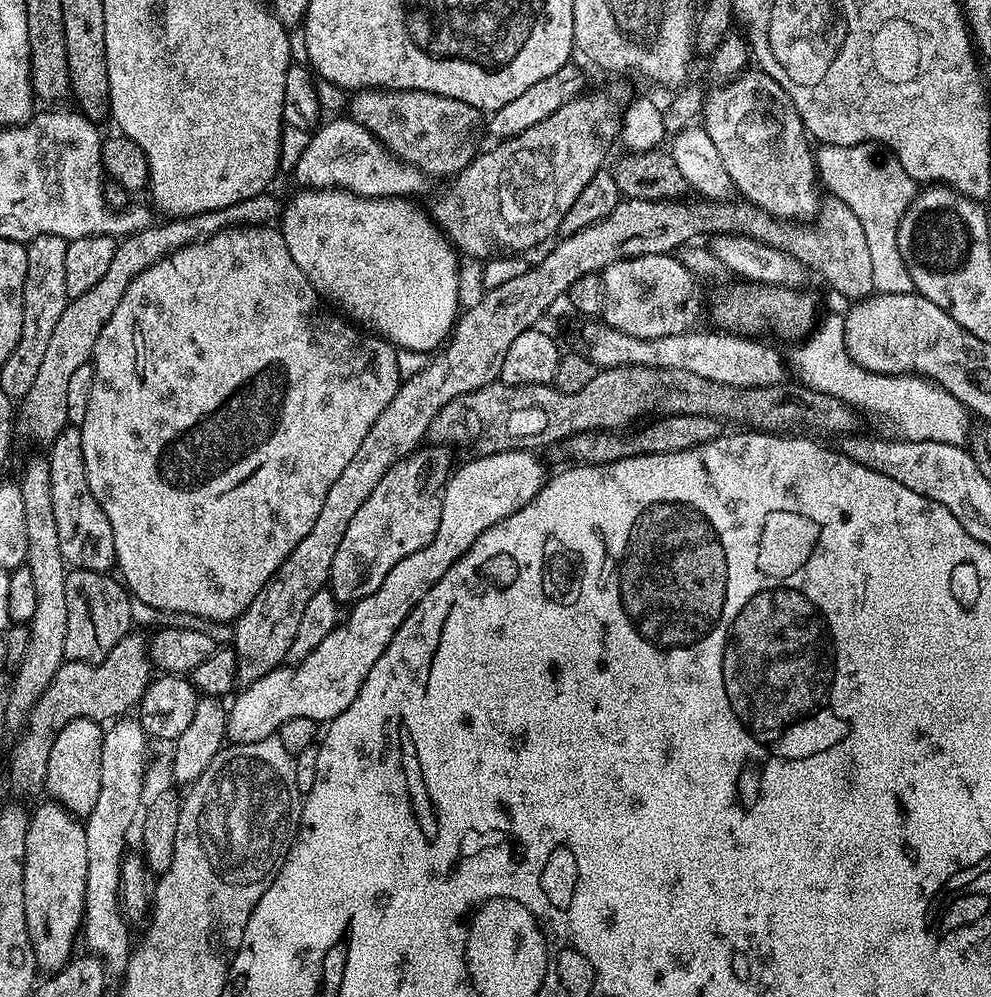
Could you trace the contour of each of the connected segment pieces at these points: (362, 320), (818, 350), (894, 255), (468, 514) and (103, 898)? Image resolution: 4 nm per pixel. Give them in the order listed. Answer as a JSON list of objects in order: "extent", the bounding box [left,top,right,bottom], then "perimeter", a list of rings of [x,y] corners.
[{"extent":[278,188,462,354],"perimeter":[[[310,188],[297,191],[297,193],[297,196],[289,204],[285,203],[283,205],[278,227],[282,238],[286,242],[286,250],[290,250],[290,258],[294,258],[295,264],[298,265],[298,270],[302,270],[302,274],[306,274],[306,278],[314,286],[316,293],[327,301],[329,305],[337,304],[337,306],[332,306],[339,309],[349,321],[355,322],[361,329],[387,340],[389,344],[397,349],[423,352],[425,354],[435,353],[451,337],[454,325],[458,319],[458,313],[462,308],[462,303],[460,304],[461,257],[456,249],[453,248],[447,236],[433,222],[431,215],[425,209],[423,212],[416,205],[419,203],[398,196],[367,200],[364,196],[356,196],[352,192],[343,192],[341,188]]]},{"extent":[790,316,974,445],"perimeter":[[[828,316],[819,321],[809,336],[795,345],[790,364],[796,367],[799,383],[830,394],[847,404],[857,413],[877,416],[884,424],[893,428],[895,435],[910,442],[946,442],[967,445],[974,424],[970,413],[954,394],[925,377],[915,374],[891,376],[878,374],[858,366],[848,357],[844,345],[844,316]]]},{"extent":[820,144,918,293],"perimeter":[[[858,144],[832,148],[832,155],[824,166],[821,165],[820,180],[835,199],[843,202],[858,217],[869,245],[876,292],[908,293],[914,290],[913,280],[902,262],[901,251],[897,248],[897,230],[905,210],[916,197],[918,184],[906,174],[895,156],[878,156],[872,151],[874,150],[869,145]]]},{"extent":[227,450,546,744],"perimeter":[[[521,450],[465,459],[463,461],[465,464],[461,468],[459,465],[449,475],[448,482],[444,486],[442,514],[434,538],[430,538],[430,542],[422,550],[414,550],[414,554],[398,562],[386,574],[378,590],[352,604],[343,619],[337,623],[336,628],[330,630],[330,634],[326,634],[326,638],[322,638],[318,646],[314,646],[314,650],[301,664],[275,668],[273,672],[266,674],[266,678],[258,678],[258,682],[237,691],[236,701],[228,708],[227,739],[234,744],[262,742],[266,738],[276,736],[280,727],[290,722],[290,718],[310,718],[317,722],[327,722],[342,714],[342,710],[346,710],[346,706],[350,706],[350,702],[358,698],[358,690],[362,690],[362,682],[366,682],[366,674],[374,670],[374,662],[382,658],[398,626],[406,622],[414,606],[418,606],[418,602],[426,598],[426,594],[440,581],[442,574],[446,574],[446,570],[450,570],[454,562],[461,560],[470,550],[470,546],[474,546],[479,536],[490,530],[490,526],[510,518],[510,514],[522,510],[522,506],[531,504],[532,499],[539,494],[546,483],[546,475],[544,476],[544,468],[536,456],[539,455]]]},{"extent":[82,718,150,978],"perimeter":[[[117,718],[104,728],[98,802],[94,802],[94,810],[90,810],[83,821],[86,830],[86,898],[82,940],[88,943],[87,951],[101,960],[107,975],[112,978],[123,977],[134,947],[134,940],[128,937],[130,925],[125,922],[120,909],[120,867],[126,855],[124,843],[128,840],[128,831],[131,828],[133,831],[145,799],[144,767],[148,764],[148,744],[150,737],[139,719]]]}]

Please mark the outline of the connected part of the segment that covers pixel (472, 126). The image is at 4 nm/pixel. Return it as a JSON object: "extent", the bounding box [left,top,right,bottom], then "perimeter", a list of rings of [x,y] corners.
{"extent":[351,88,486,178],"perimeter":[[[370,88],[360,90],[351,97],[351,119],[357,120],[366,130],[370,130],[387,148],[400,159],[405,160],[410,166],[422,170],[429,178],[457,176],[469,162],[481,151],[480,132],[485,131],[486,120],[479,108],[472,108],[464,100],[455,100],[439,96],[433,92],[419,92],[418,90],[385,90]]]}

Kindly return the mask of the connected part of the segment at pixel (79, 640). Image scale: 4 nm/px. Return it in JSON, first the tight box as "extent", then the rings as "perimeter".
{"extent":[65,568,133,664],"perimeter":[[[72,568],[66,578],[65,657],[87,664],[102,662],[133,627],[132,604],[133,597],[115,575]]]}

